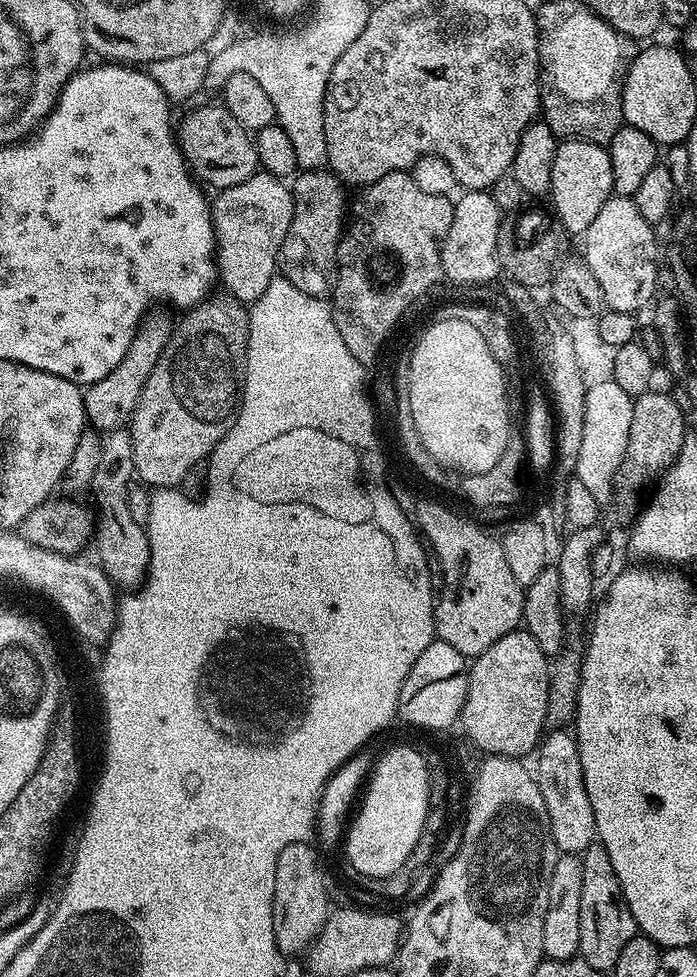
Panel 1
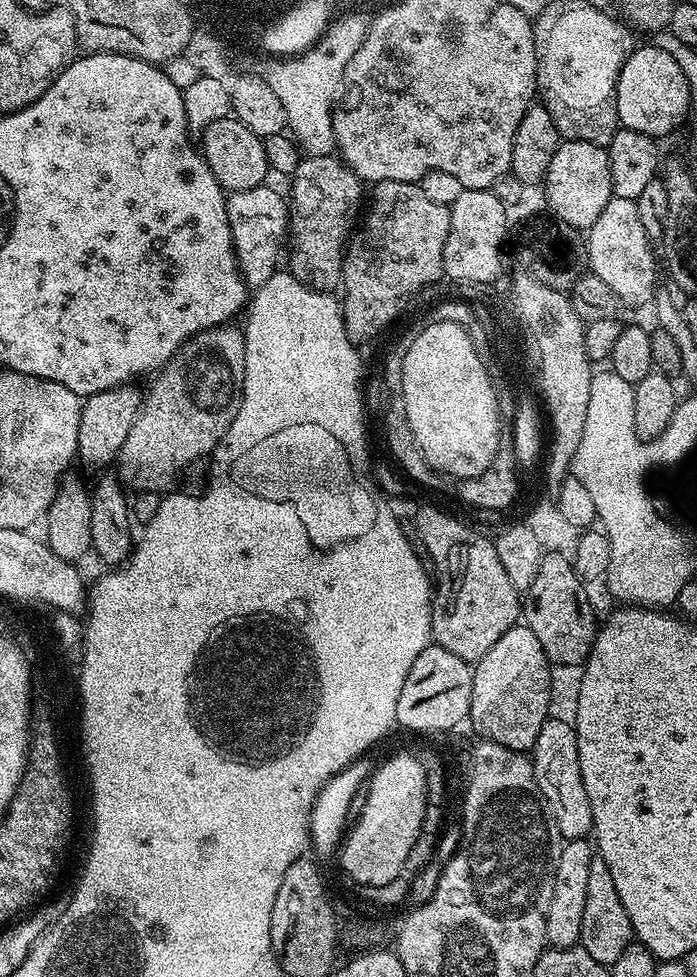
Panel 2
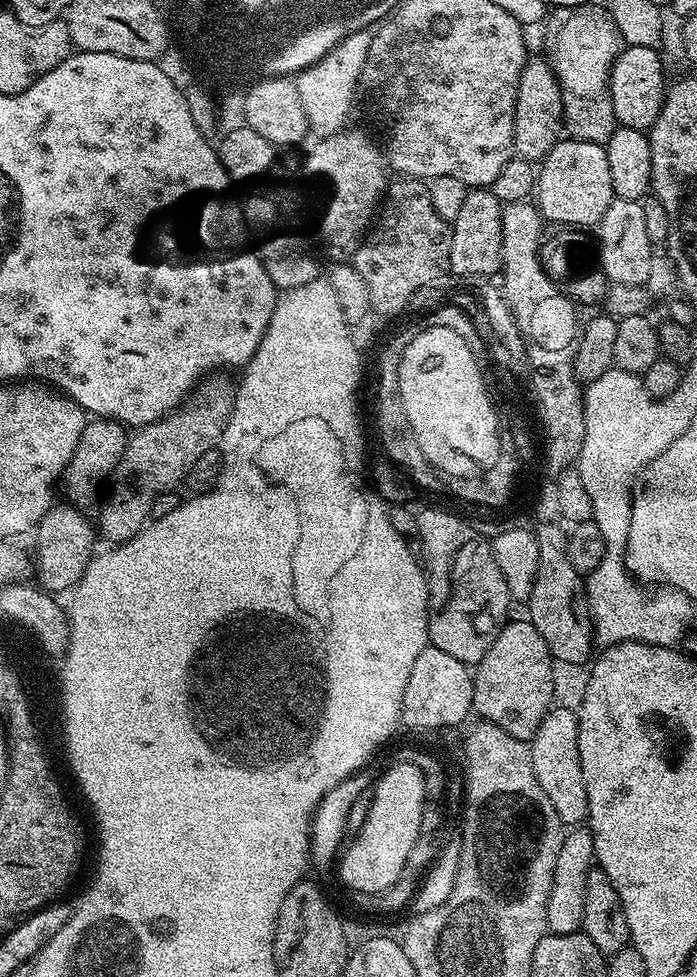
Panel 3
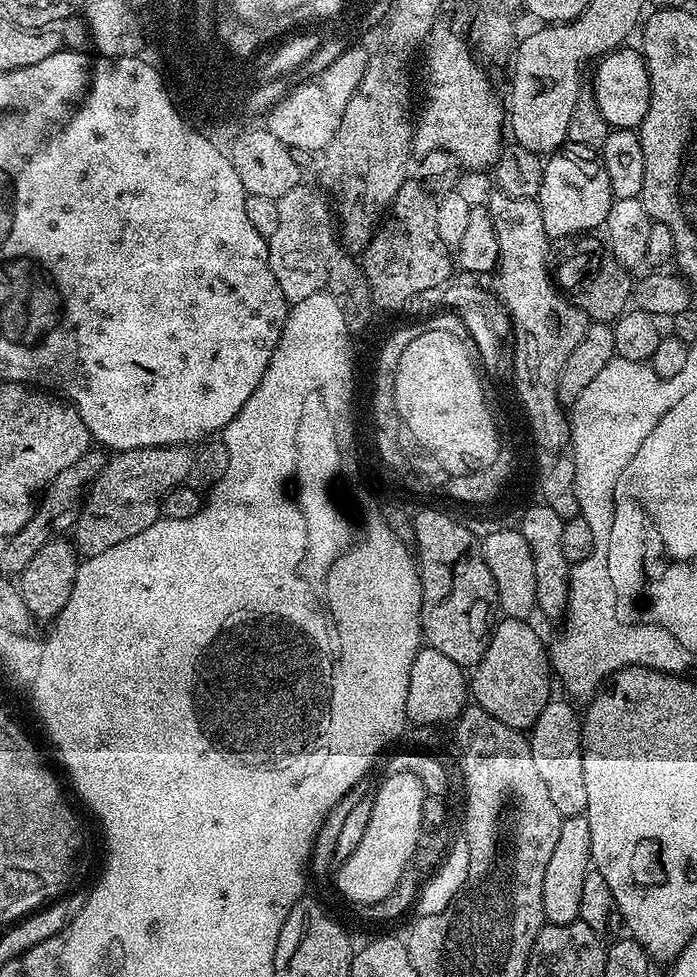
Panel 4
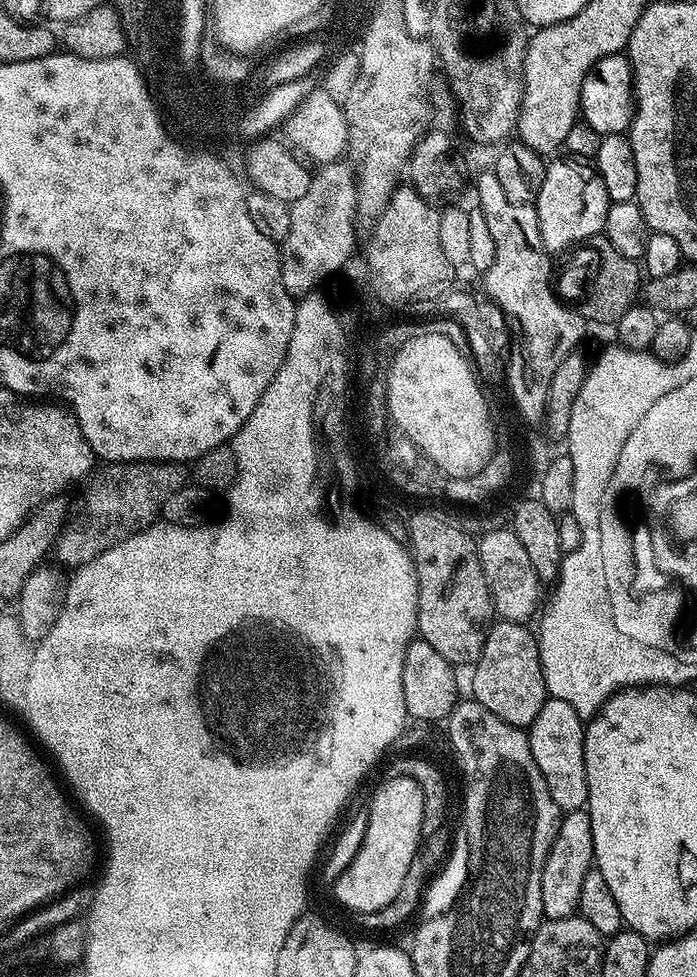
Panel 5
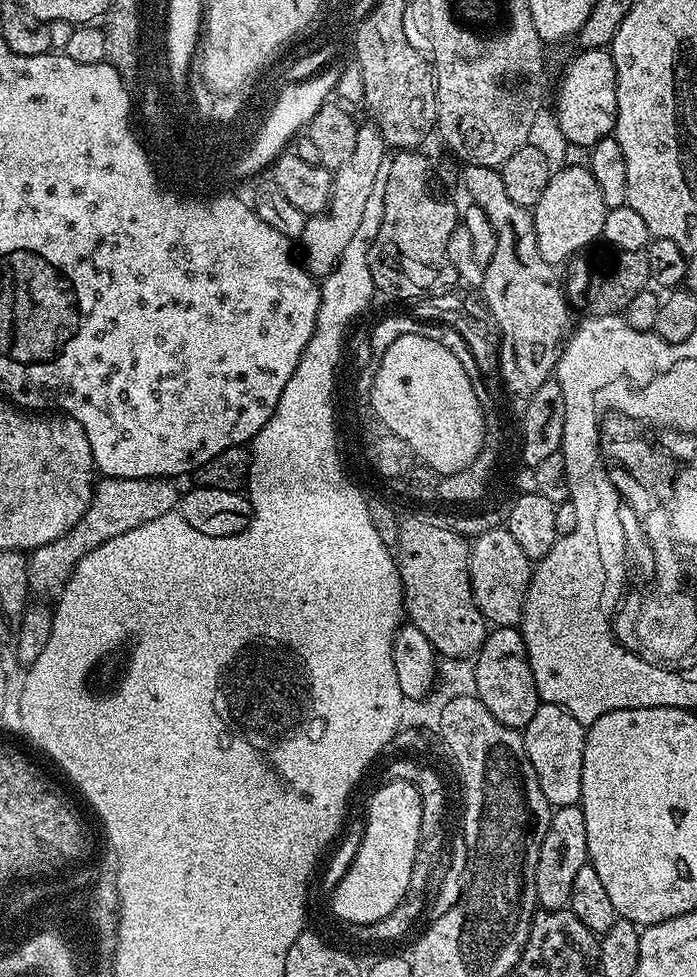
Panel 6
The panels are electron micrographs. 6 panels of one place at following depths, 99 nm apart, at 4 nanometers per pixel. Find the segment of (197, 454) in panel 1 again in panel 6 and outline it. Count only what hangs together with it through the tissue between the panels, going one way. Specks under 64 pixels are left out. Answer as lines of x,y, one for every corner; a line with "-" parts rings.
106,476
97,479
90,506
79,522
54,542
31,549
27,557
29,593
49,601
59,597
76,563
90,550
102,546
102,542
110,542
110,538
118,538
118,534
126,534
126,530
134,530
134,526
146,526
146,522
154,522
154,518
162,518
162,514
173,511
178,504
178,491
172,484
175,483
168,478

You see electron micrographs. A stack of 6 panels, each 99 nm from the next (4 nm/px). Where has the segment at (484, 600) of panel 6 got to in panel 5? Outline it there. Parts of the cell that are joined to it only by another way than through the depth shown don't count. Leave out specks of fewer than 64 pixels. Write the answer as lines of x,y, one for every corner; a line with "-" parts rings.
489,527
479,537
480,561
482,562
482,574
488,583
488,589
492,595
492,606
495,615
500,620
509,620
515,624
523,624
531,621
537,615
542,604
540,588
542,582
526,554
522,542
514,535
511,527

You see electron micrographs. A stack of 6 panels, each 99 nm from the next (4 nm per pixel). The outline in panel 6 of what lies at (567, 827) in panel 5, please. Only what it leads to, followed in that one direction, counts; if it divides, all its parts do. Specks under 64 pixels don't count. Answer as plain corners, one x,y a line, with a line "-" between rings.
574,804
555,809
550,818
550,830
546,830
546,838
542,838
542,850
538,850
538,866
534,874
537,905
546,912
568,908
570,890
574,890
574,877
587,863
589,858
584,809

